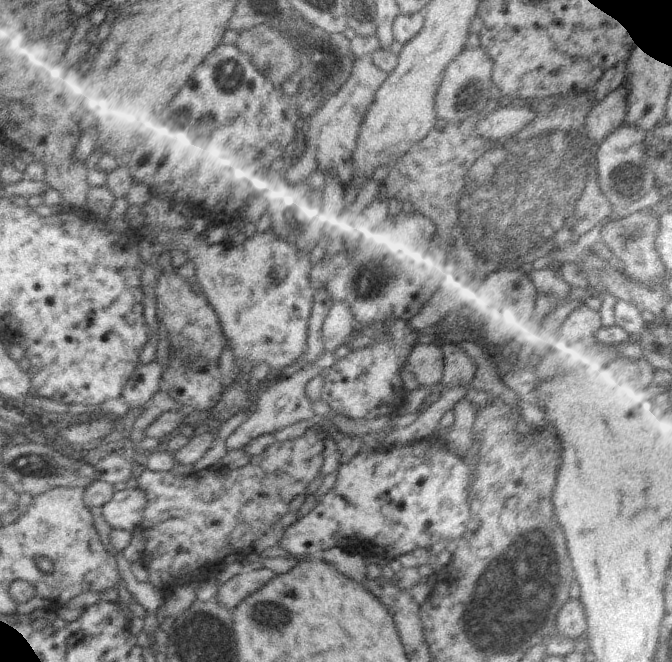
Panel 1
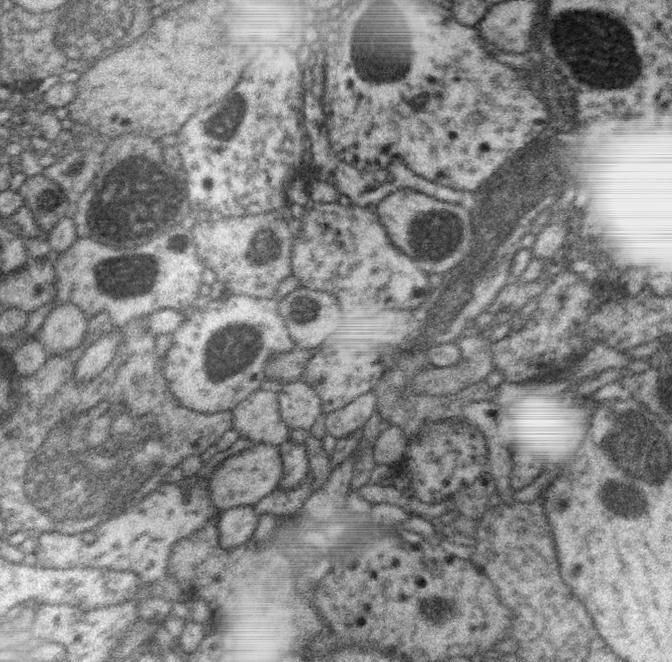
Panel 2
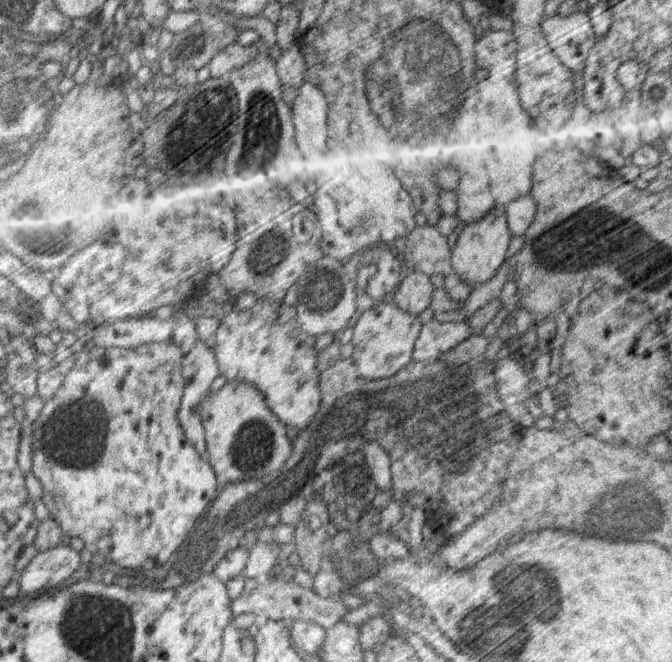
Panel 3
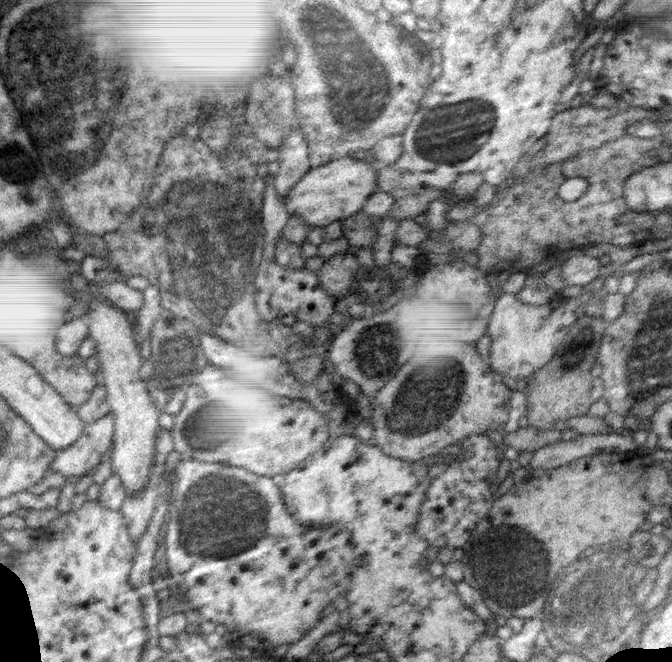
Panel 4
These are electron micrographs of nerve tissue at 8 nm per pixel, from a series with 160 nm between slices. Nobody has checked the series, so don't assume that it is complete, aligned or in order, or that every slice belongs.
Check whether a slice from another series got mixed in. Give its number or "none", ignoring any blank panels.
none

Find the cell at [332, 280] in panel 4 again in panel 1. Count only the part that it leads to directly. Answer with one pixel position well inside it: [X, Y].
[426, 363]

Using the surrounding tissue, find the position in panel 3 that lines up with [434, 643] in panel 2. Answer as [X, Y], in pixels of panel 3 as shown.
[653, 402]

